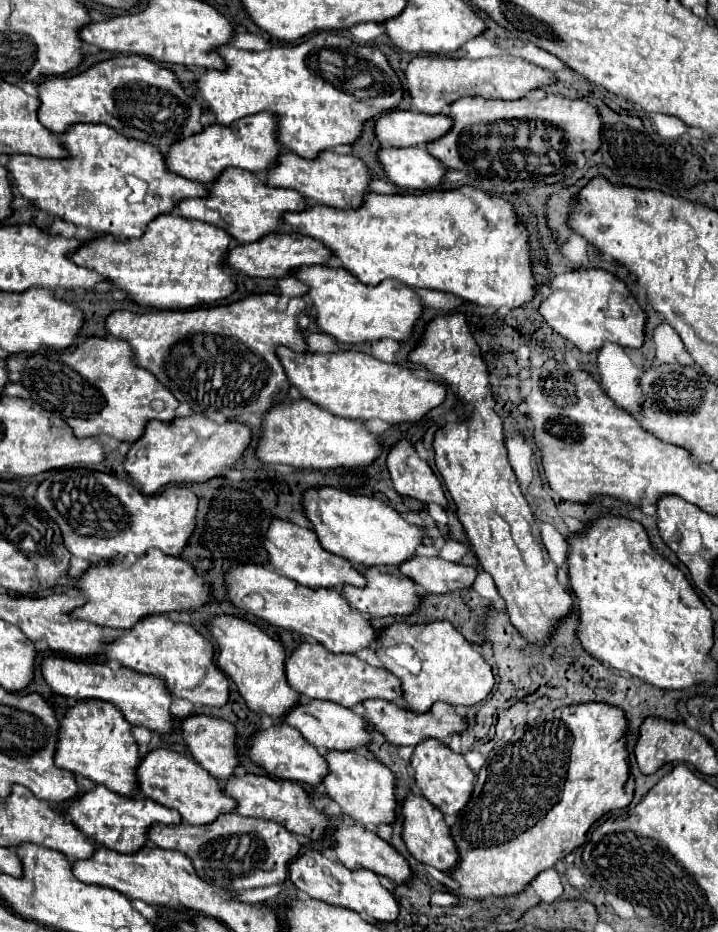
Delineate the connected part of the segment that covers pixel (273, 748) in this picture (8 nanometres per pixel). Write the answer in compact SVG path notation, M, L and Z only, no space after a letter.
M276 725L276 727L270 727L266 731L260 731L260 733L252 735L248 755L254 763L258 763L264 771L272 773L278 779L298 781L298 783L314 787L314 785L320 785L324 781L324 777L328 775L326 759L316 751L316 747L312 747L300 735L300 731L296 731L290 725Z

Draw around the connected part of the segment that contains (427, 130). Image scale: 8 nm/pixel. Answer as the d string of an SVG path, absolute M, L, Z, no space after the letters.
M390 111L376 121L376 139L382 147L416 147L440 139L452 129L448 115L424 115L416 111Z

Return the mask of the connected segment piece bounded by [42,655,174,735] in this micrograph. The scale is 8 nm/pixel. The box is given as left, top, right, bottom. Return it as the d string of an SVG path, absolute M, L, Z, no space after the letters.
M50 655L42 661L42 675L52 691L62 697L70 697L74 701L108 701L116 705L132 725L146 727L160 735L170 735L174 731L174 715L170 713L172 697L162 679L142 675L128 667L116 667L116 663L74 661L58 655Z

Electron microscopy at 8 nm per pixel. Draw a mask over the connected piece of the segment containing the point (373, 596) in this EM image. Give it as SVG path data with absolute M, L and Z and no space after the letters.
M370 567L364 571L364 577L368 581L368 585L364 589L356 589L346 585L342 589L344 599L358 611L368 613L372 617L408 617L412 615L418 605L422 603L422 595L416 591L414 581L408 579L402 571L398 571L398 567Z

